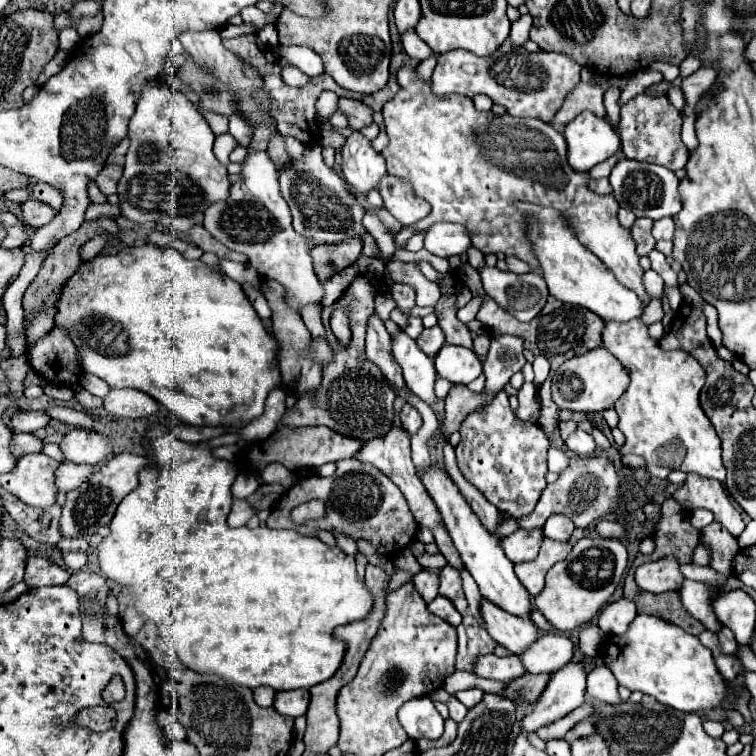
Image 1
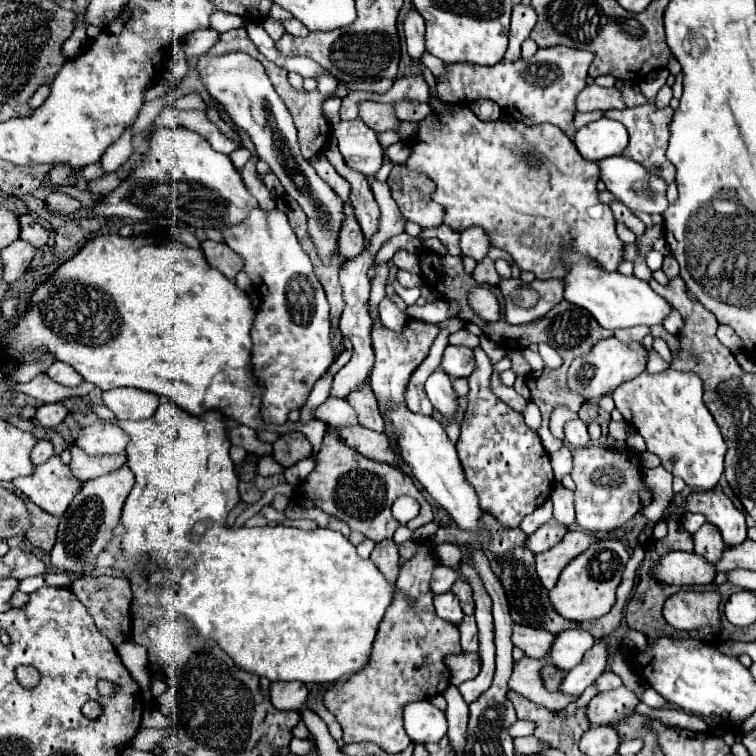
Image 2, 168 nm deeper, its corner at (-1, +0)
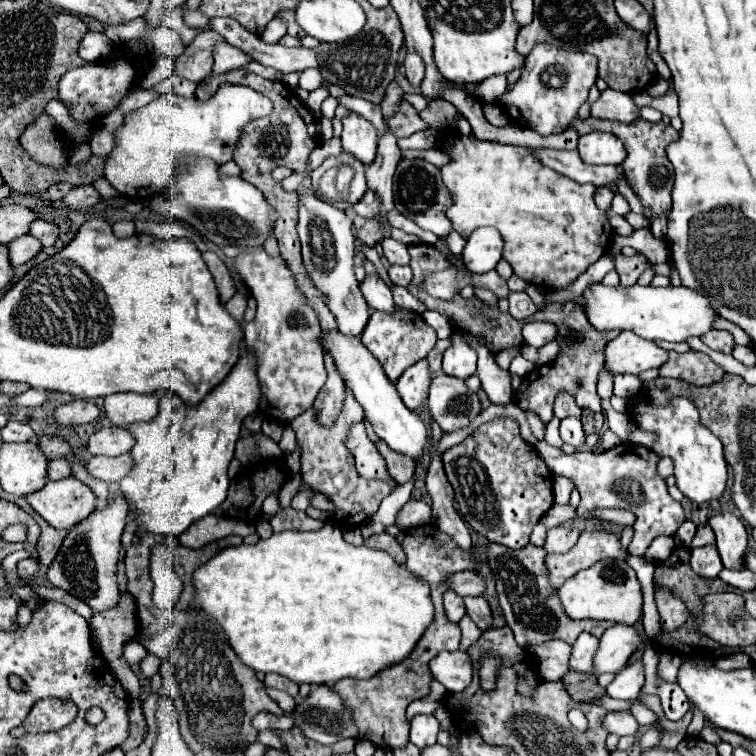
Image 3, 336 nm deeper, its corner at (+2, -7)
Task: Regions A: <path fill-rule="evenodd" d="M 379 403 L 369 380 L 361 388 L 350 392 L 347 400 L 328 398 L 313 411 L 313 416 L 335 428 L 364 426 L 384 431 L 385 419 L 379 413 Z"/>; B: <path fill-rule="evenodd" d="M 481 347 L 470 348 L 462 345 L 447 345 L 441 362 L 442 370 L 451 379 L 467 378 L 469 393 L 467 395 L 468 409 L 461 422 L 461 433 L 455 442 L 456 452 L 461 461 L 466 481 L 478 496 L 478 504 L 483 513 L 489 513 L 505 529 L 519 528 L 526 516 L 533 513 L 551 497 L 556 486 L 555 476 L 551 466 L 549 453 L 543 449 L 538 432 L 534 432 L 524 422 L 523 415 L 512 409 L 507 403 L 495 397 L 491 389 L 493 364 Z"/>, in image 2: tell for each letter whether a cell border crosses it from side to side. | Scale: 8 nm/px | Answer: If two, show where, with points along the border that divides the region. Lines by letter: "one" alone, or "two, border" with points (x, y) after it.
A: two, border (347, 400), (355, 413), (361, 425)
B: two, border (473, 348), (474, 367), (473, 371), (466, 377)

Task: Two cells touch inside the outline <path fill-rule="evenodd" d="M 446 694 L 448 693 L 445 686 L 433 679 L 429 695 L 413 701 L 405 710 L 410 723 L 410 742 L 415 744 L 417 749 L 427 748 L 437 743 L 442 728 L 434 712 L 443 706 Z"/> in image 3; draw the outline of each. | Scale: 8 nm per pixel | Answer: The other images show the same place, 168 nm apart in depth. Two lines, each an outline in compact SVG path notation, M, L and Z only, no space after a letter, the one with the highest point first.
M433 679L431 682L431 692L425 698L413 701L405 710L407 720L413 719L413 716L417 714L434 714L435 710L443 706L444 698L446 696L447 689L441 682Z
M417 714L410 721L410 742L417 749L433 746L441 732L441 724L434 714Z

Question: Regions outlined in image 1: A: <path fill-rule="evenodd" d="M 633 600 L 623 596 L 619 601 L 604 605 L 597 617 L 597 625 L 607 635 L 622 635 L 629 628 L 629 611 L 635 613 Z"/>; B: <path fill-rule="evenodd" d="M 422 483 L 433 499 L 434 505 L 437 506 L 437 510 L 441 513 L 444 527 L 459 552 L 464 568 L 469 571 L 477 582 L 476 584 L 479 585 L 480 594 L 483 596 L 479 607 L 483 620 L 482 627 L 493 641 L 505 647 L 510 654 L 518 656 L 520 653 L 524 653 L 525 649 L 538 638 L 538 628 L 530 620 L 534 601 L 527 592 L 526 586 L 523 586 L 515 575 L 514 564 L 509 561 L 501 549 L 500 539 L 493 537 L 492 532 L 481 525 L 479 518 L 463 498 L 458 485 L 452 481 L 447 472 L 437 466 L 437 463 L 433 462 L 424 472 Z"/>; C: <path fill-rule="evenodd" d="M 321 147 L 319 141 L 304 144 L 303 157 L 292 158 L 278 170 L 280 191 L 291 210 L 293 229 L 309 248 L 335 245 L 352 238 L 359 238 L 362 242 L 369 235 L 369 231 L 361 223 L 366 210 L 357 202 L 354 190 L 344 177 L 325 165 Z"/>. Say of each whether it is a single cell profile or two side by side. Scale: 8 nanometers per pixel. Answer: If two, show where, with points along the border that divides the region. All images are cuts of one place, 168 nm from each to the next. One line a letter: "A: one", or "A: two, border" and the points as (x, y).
A: one
B: two, border (483, 598), (493, 602), (510, 614), (529, 618)
C: one

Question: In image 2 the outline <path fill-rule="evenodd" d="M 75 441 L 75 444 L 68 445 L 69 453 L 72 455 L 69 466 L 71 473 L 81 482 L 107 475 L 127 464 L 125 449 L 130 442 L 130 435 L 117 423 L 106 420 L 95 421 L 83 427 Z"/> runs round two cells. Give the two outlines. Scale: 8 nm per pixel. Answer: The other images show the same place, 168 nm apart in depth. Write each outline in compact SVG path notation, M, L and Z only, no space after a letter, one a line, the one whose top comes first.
M98 420L83 427L75 441L87 455L106 456L125 452L130 435L117 423Z
M76 444L68 445L68 447L72 455L69 463L71 473L81 482L107 475L127 464L125 452L115 455L91 456L82 452L82 449L79 449Z

